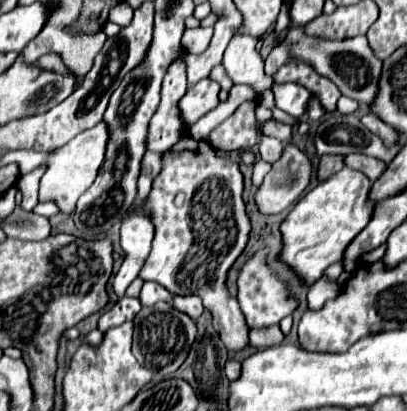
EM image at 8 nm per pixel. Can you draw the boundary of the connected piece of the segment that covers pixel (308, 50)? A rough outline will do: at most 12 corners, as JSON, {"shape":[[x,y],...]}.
{"shape":[[290,27],[266,75],[298,57],[342,95],[372,105],[382,61],[366,37],[328,41]]}

